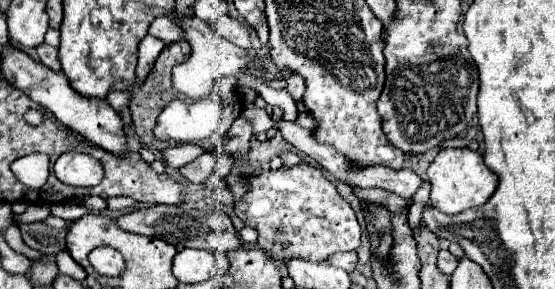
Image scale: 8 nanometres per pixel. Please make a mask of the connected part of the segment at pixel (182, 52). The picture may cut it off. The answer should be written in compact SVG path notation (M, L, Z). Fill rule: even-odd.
M179 40L179 42L173 42L173 44L167 44L163 48L163 52L159 54L159 58L155 60L155 66L153 70L149 72L149 76L145 78L145 82L137 88L135 96L131 98L129 102L129 108L131 108L131 114L133 114L133 126L135 126L135 132L137 136L141 138L141 142L149 148L149 150L163 150L167 146L173 146L173 142L161 142L155 138L153 134L153 128L157 124L157 116L159 116L159 108L165 108L171 100L173 100L173 86L171 86L171 68L179 62L183 62L185 58L189 58L191 54L191 48Z

